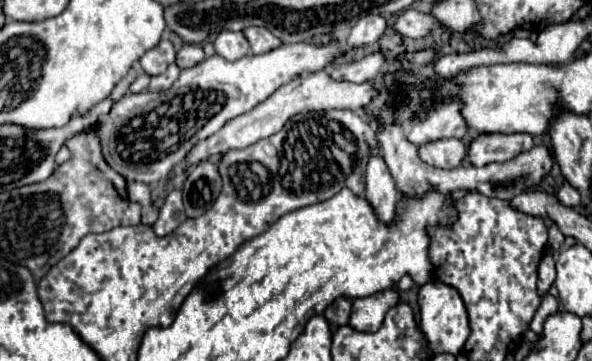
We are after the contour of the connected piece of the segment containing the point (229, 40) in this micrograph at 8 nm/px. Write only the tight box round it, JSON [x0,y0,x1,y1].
[214,30,250,60]

